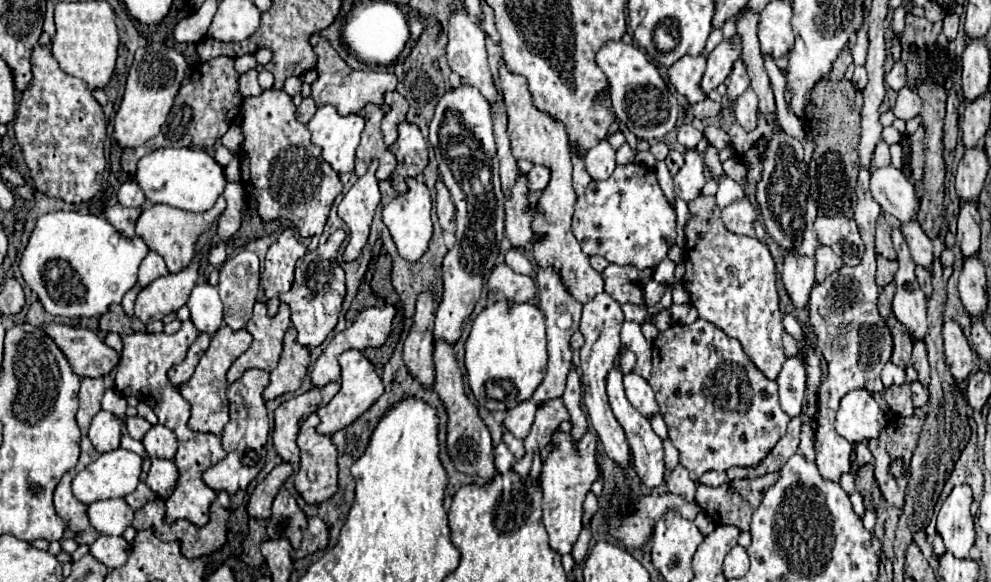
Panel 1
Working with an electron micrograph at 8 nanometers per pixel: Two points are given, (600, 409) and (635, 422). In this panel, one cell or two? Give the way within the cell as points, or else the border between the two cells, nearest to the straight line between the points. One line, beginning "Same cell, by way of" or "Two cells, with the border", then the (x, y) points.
Two cells, with the border (617, 365), (606, 376), (606, 392), (612, 412), (620, 426), (624, 429), (630, 447), (632, 453), (631, 467)

